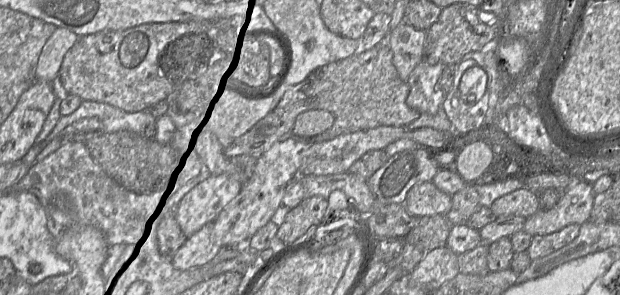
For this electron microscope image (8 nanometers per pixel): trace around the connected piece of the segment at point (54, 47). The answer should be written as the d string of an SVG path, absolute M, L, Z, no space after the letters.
M57 28L42 48L35 68L35 79L57 85L63 58L78 38L68 29Z

